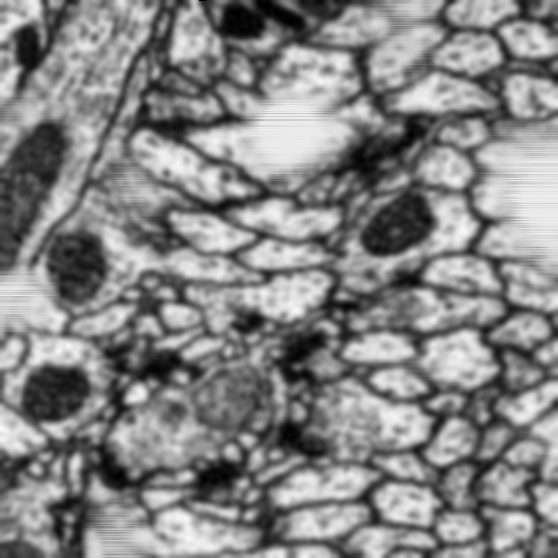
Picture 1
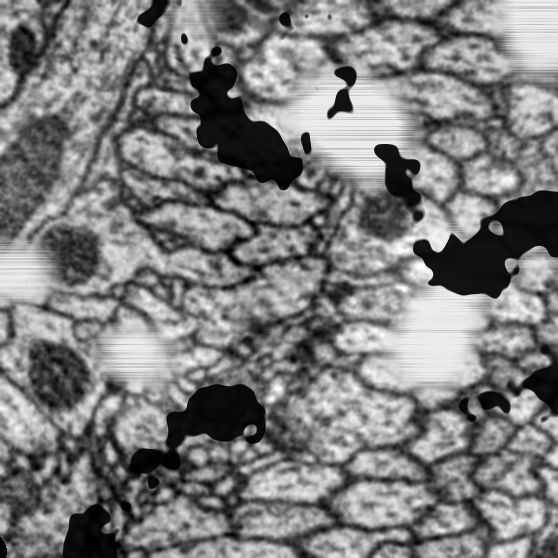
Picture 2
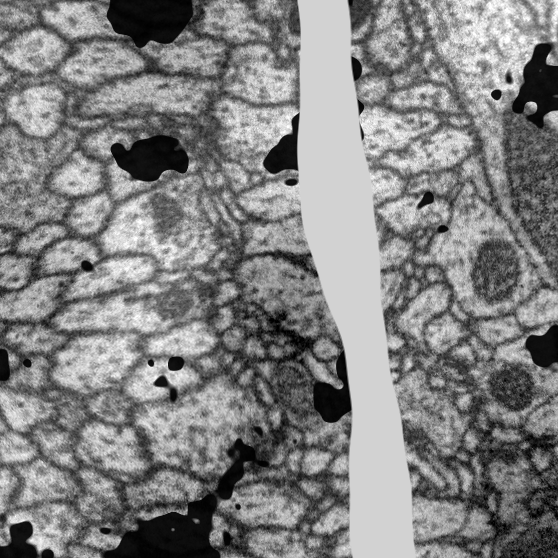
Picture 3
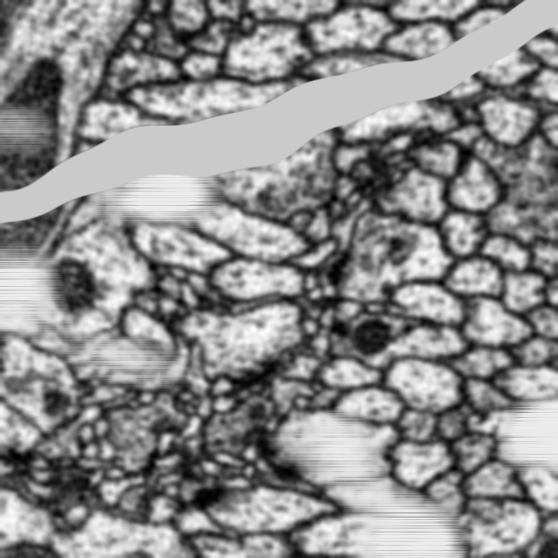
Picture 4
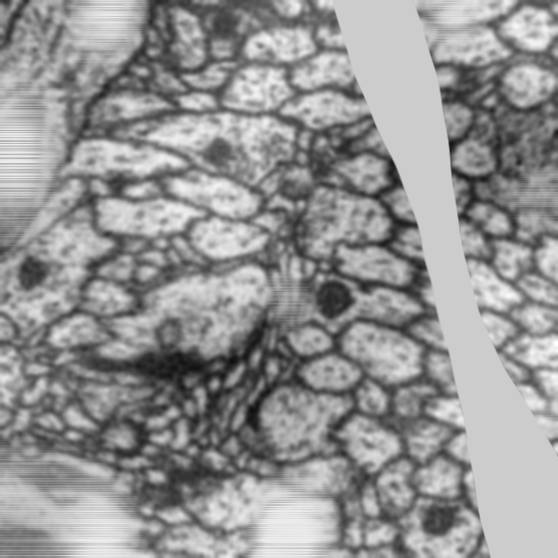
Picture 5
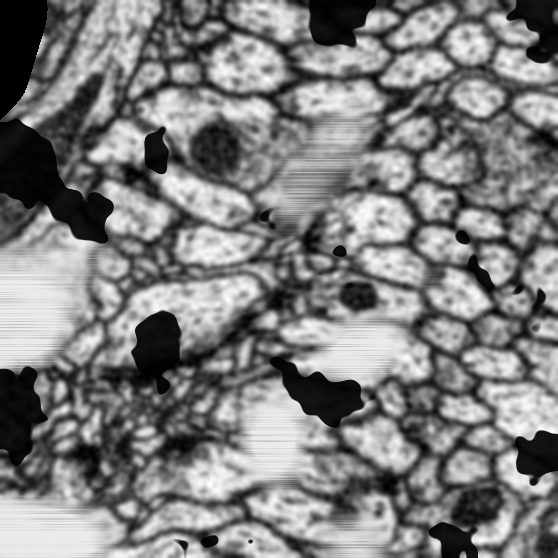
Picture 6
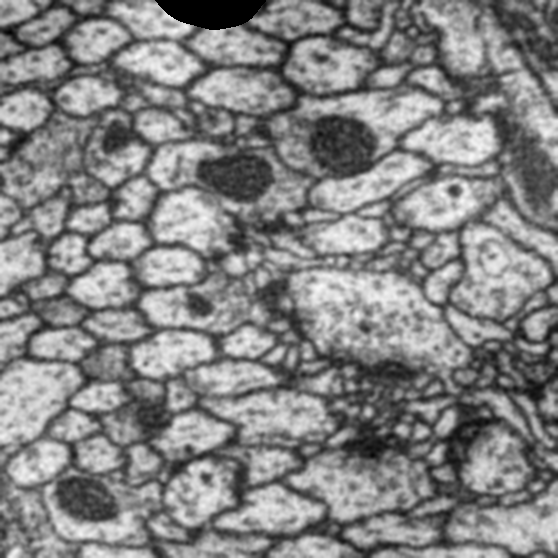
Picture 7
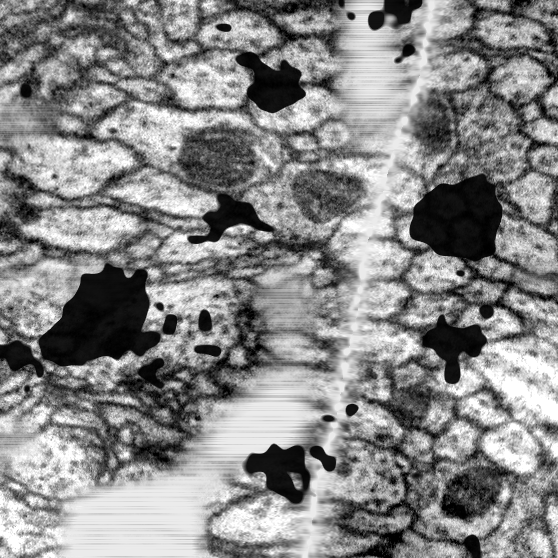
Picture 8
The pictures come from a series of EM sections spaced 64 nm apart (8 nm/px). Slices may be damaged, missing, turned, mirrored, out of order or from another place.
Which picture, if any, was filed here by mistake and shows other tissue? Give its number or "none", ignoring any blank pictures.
none

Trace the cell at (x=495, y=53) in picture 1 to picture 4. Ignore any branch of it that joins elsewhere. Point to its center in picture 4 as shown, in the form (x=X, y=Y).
(x=432, y=43)

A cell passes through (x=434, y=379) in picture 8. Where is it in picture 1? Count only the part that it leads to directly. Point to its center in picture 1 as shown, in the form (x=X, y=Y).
(x=523, y=410)

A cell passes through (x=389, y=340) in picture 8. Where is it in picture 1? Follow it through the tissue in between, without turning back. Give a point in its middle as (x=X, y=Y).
(x=454, y=360)

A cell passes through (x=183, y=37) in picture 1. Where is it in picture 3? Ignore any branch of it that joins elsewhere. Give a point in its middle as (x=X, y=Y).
(x=389, y=46)

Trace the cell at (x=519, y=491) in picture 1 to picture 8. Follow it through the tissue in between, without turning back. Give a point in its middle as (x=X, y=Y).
(x=460, y=441)

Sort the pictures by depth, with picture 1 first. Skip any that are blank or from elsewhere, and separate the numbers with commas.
1, 2, 3, 4, 5, 6, 7, 8

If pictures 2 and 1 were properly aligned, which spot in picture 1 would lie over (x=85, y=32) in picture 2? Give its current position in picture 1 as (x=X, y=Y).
(x=88, y=27)

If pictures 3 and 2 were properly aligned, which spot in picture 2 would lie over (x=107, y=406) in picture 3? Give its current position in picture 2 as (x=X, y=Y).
(x=427, y=395)

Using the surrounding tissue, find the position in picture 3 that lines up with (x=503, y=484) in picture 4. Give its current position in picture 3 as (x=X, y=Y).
(x=44, y=484)

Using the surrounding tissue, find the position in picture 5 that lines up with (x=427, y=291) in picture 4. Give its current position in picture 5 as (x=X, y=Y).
(x=382, y=256)

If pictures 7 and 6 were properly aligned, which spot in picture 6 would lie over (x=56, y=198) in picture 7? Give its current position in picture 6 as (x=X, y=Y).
(x=507, y=197)

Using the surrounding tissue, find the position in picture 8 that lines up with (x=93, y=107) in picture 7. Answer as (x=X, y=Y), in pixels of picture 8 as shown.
(x=456, y=86)

